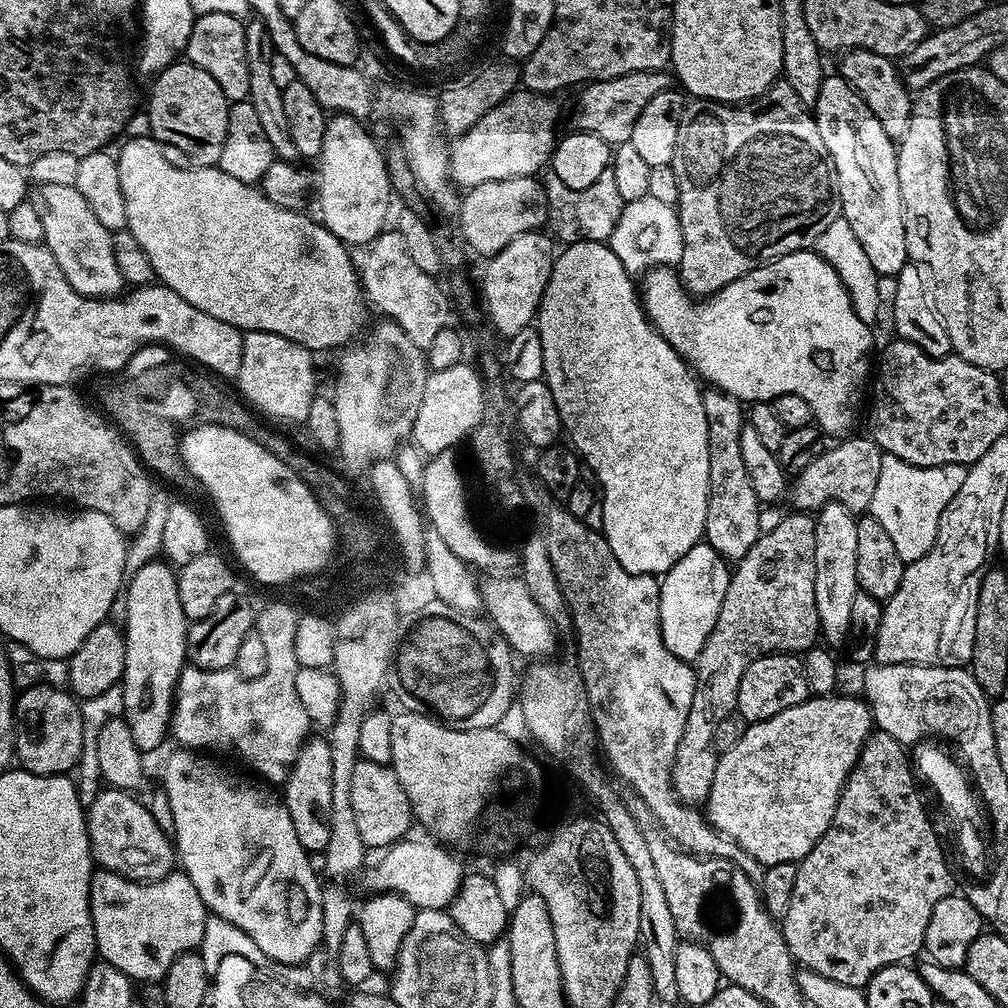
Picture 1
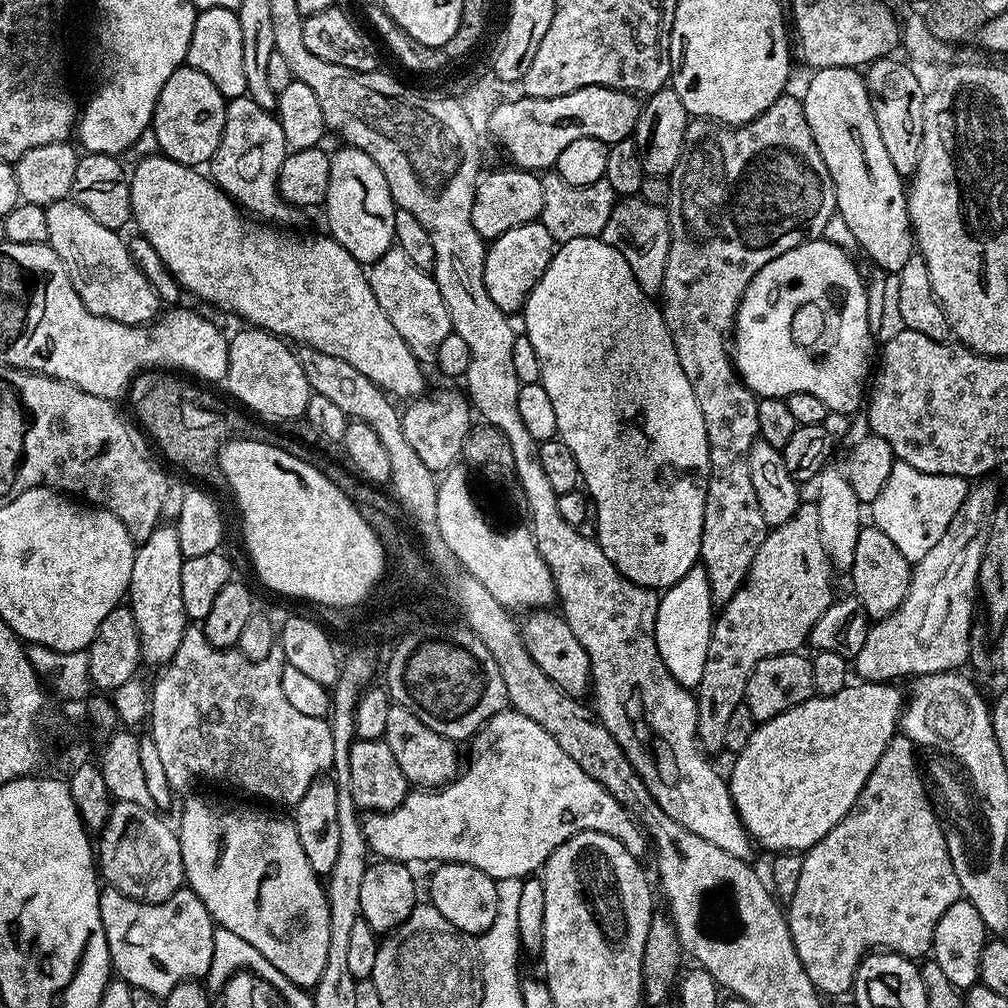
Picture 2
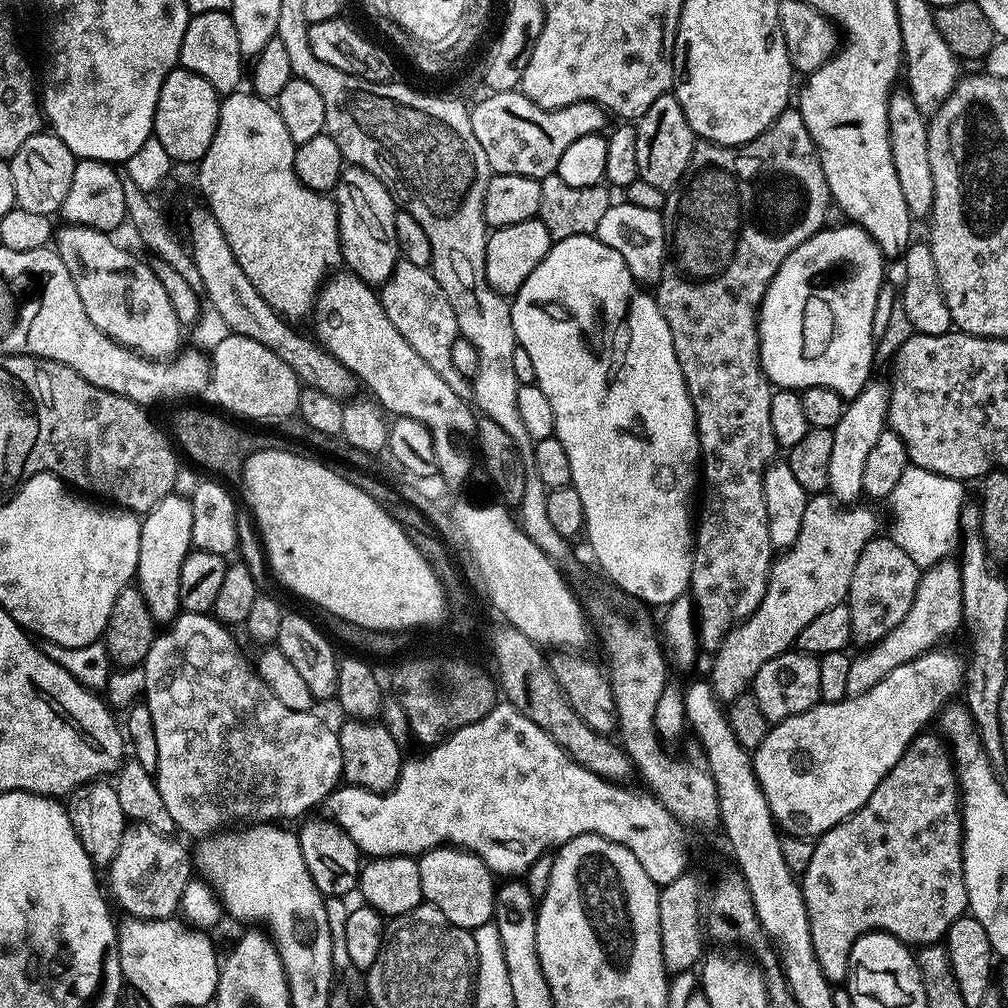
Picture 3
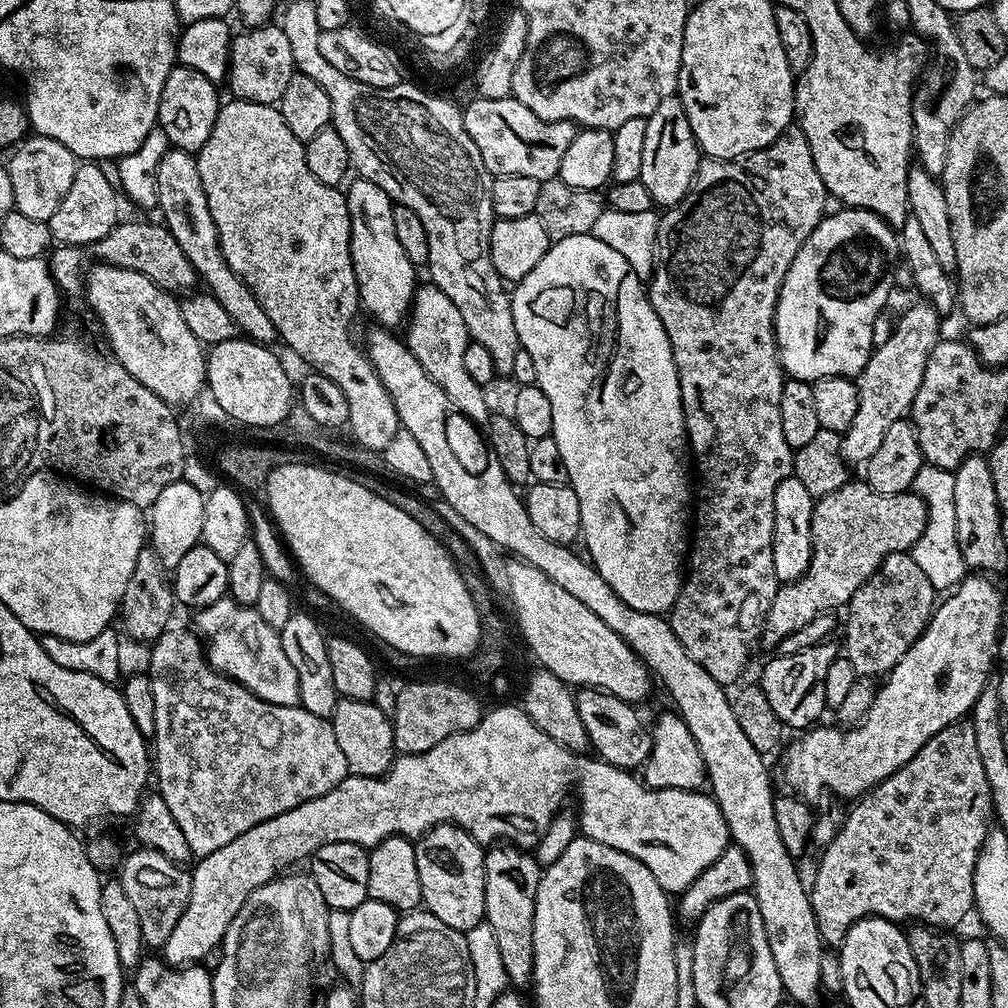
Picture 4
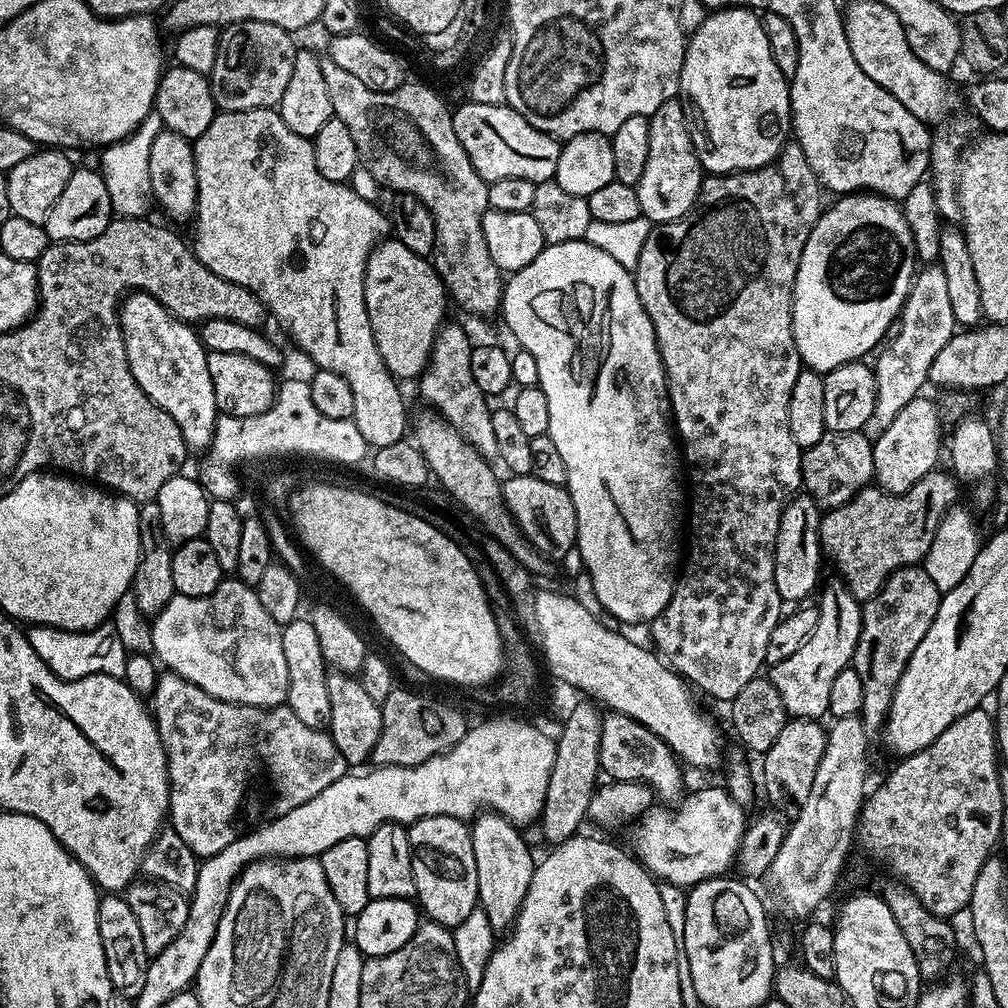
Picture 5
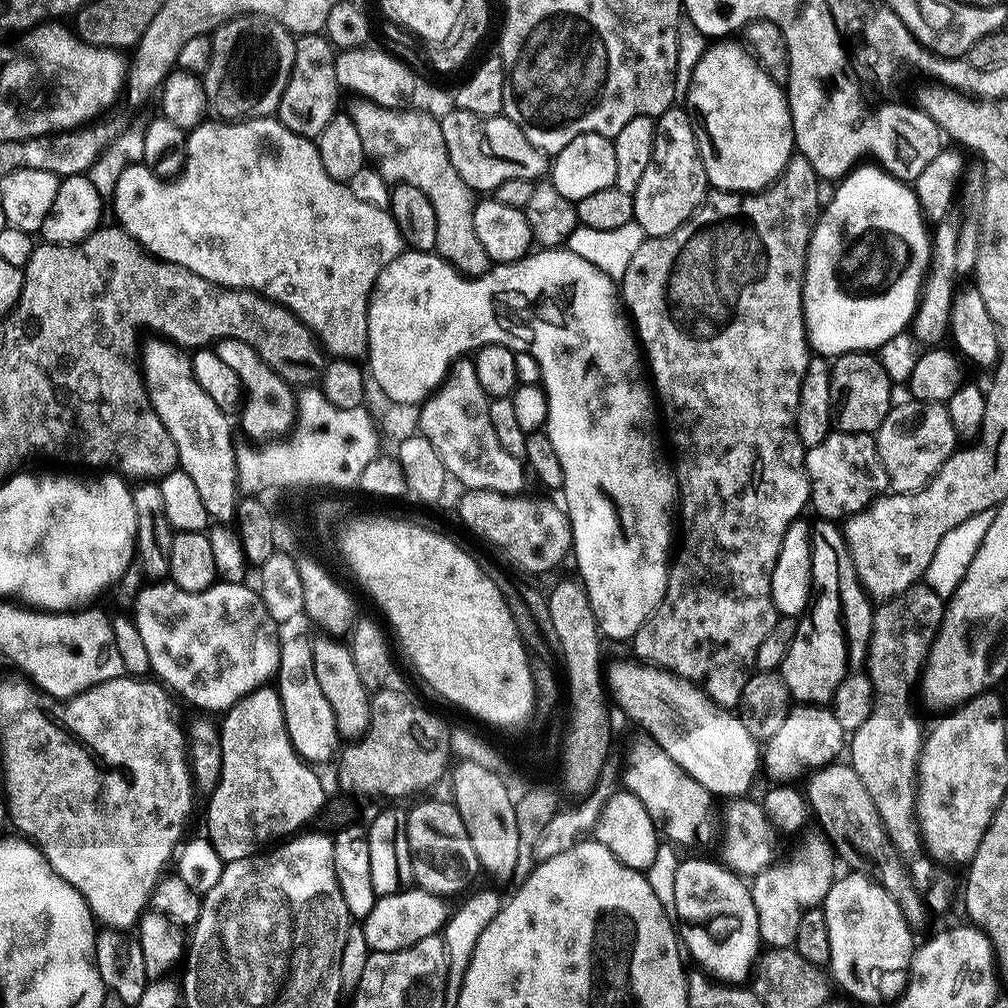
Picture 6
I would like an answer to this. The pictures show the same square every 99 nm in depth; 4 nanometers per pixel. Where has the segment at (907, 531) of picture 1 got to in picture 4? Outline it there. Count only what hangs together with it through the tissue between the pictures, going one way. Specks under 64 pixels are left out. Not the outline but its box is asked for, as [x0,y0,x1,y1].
[910,463,966,590]

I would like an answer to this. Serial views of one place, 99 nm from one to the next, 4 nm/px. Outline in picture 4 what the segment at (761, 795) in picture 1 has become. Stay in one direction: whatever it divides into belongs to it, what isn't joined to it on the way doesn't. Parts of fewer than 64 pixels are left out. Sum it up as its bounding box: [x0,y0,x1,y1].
[780,574,1004,802]

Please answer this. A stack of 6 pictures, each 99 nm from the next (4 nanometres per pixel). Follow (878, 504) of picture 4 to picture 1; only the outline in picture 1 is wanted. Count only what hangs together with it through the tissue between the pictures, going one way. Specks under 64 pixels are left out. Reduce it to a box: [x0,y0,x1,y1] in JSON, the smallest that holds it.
[672,514,821,806]

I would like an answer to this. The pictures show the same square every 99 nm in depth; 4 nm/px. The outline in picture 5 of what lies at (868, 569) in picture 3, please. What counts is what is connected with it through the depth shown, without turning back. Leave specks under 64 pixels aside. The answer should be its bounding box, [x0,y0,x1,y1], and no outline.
[850,566,941,734]

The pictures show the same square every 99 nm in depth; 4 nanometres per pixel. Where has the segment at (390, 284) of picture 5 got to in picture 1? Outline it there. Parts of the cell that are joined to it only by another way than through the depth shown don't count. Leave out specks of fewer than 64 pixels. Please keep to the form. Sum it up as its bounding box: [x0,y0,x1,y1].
[314,114,394,246]

